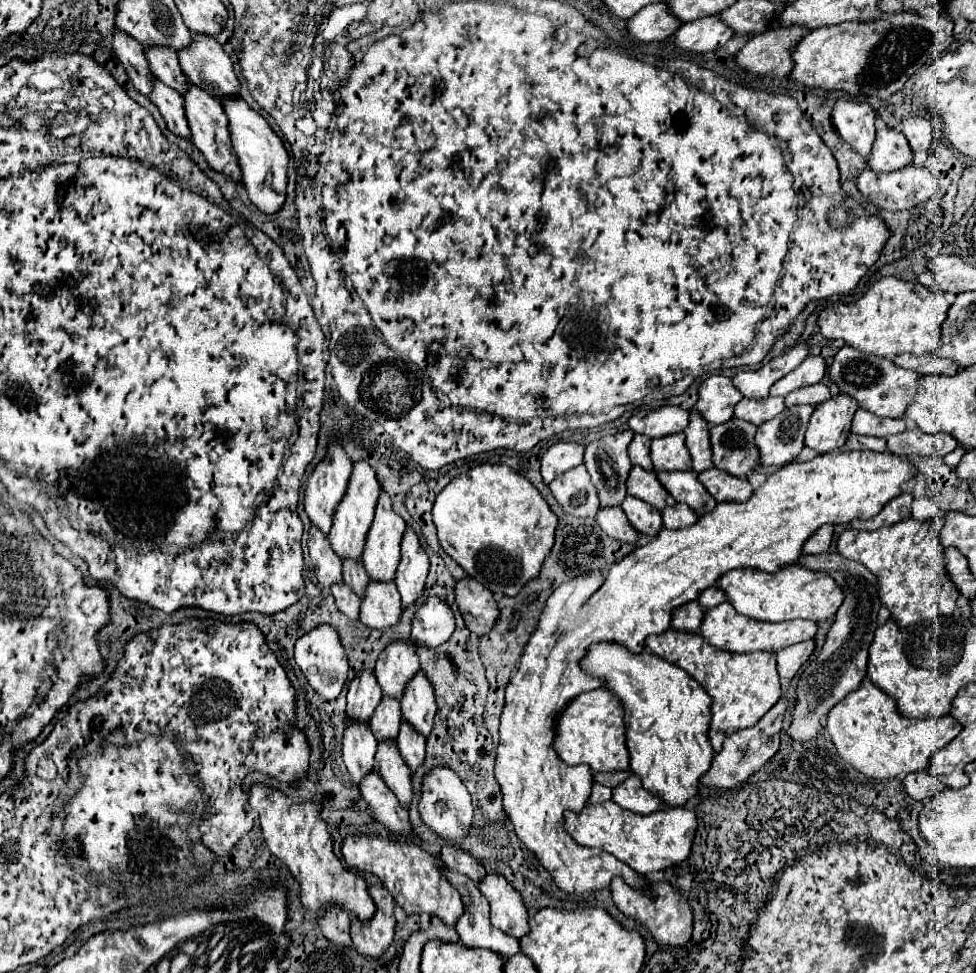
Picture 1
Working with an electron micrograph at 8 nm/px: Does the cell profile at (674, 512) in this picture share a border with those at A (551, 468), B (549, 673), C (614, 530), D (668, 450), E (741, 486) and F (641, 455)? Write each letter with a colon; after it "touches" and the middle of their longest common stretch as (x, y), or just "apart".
A: apart
B: touches (681, 527)
C: apart
D: apart
E: apart
F: apart

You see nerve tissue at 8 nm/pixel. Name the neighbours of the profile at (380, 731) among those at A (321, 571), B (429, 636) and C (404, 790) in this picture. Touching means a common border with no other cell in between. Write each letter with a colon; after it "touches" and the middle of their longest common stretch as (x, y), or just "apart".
A: apart
B: apart
C: touches (386, 741)

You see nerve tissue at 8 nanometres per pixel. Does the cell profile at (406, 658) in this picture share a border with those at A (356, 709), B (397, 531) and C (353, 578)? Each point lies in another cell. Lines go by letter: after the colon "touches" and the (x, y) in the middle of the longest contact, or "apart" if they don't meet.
A: touches (378, 683)
B: apart
C: apart

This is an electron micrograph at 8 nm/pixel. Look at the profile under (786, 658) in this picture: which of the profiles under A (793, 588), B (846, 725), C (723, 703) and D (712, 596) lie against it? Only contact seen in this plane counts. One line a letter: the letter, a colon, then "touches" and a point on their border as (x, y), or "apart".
A: apart
B: apart
C: touches (776, 665)
D: apart

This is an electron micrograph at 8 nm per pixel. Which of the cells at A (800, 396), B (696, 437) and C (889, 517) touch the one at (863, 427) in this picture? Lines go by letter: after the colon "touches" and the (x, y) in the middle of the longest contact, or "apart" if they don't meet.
A: apart
B: apart
C: apart

